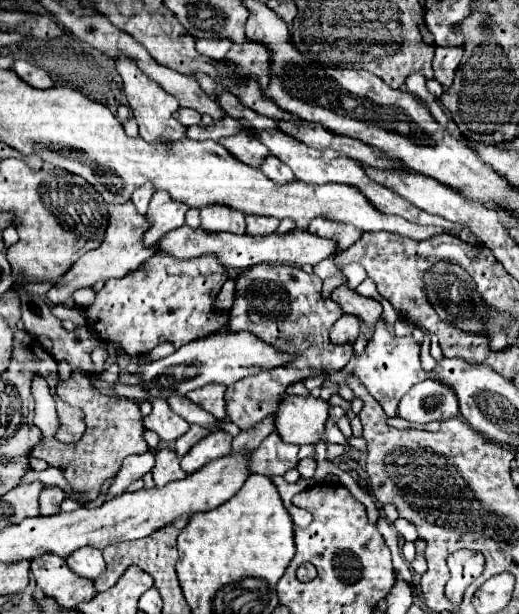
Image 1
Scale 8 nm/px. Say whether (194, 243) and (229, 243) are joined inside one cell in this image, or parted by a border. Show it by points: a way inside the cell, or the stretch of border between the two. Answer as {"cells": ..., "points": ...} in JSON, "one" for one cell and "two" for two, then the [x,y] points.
{"cells":"one","points":[[211,244]]}

